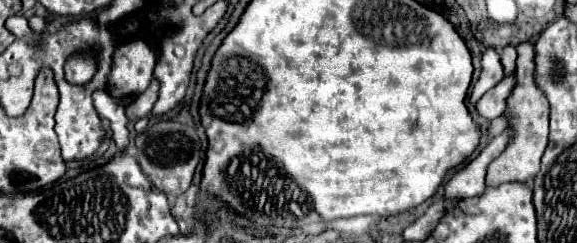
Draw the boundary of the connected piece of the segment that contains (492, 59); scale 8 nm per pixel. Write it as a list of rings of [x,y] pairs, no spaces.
[[[487,48],[485,54],[483,54],[483,60],[481,60],[481,76],[477,80],[477,84],[473,86],[473,92],[469,96],[469,102],[475,106],[477,100],[487,92],[491,90],[495,84],[499,84],[499,80],[503,78],[503,66],[501,66],[501,60],[499,60],[499,54],[493,50],[493,48]]]

